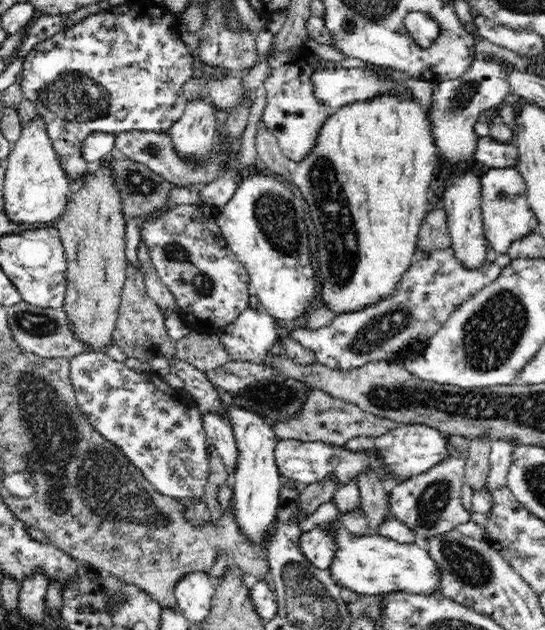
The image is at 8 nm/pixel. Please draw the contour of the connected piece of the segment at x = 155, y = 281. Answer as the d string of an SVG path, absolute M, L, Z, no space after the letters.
M143 242L139 243L137 257L139 261L138 267L143 274L143 282L149 297L163 310L176 311L175 298L168 286L160 281L148 252L148 247Z

